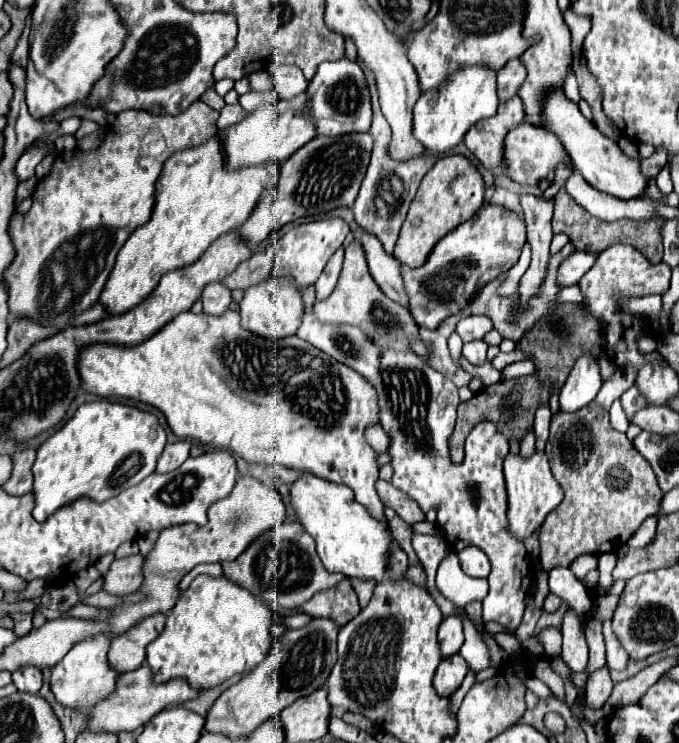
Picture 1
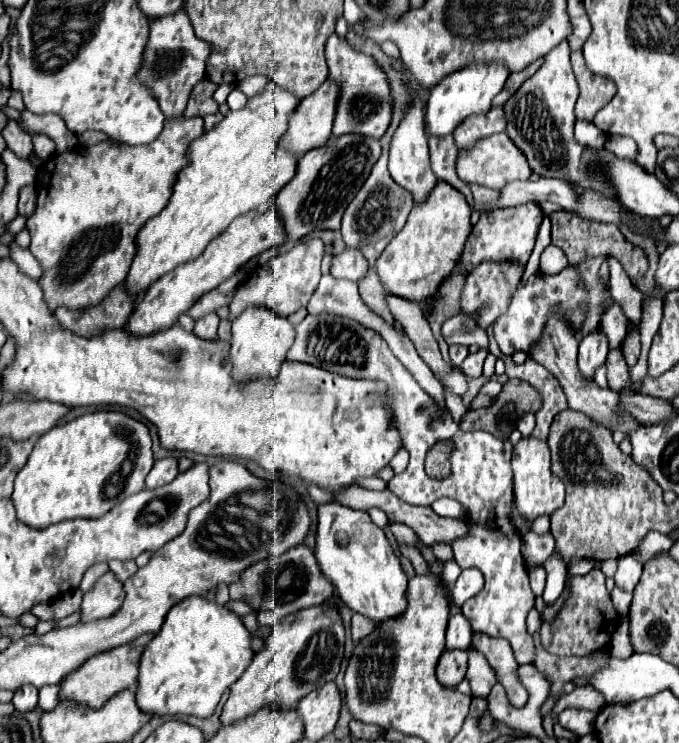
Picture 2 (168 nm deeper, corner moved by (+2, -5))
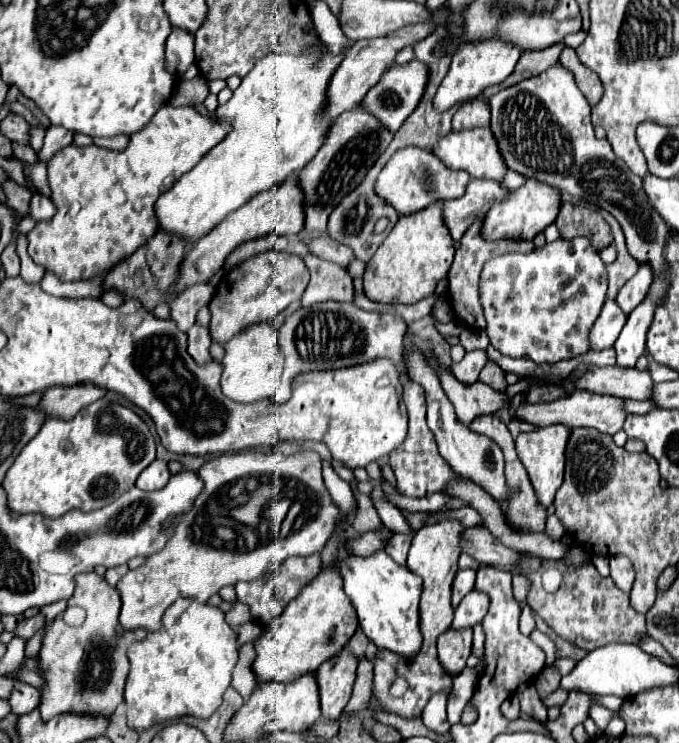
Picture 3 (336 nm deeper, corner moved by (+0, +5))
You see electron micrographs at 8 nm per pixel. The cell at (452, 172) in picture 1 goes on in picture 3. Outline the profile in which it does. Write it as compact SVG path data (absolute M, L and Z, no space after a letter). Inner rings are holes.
M436 200L432 206L414 214L402 216L386 242L376 250L364 272L364 292L376 302L402 302L414 304L426 296L432 296L436 284L446 278L454 260L454 240L444 222L444 200Z

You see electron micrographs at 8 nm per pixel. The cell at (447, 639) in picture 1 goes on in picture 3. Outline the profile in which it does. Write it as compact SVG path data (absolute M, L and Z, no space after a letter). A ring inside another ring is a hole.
M472 590L458 604L458 608L454 612L452 628L460 630L460 628L472 628L472 626L480 624L482 618L486 616L486 610L488 610L488 598L486 598L486 594Z

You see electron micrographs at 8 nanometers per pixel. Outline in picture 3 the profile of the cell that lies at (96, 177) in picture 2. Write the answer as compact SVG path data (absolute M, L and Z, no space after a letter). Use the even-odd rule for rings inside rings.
M162 106L162 110L158 110L158 114L152 118L150 126L142 128L138 134L132 134L128 148L122 152L94 144L70 144L62 148L48 162L48 184L52 190L50 198L56 206L56 214L50 220L36 222L32 232L28 232L28 254L36 264L54 272L62 282L92 280L98 274L110 272L118 262L126 260L156 234L158 226L154 202L158 196L171 188L184 172L194 168L198 160L212 150L224 138L224 134L228 134L228 130L228 124L200 116L192 106Z

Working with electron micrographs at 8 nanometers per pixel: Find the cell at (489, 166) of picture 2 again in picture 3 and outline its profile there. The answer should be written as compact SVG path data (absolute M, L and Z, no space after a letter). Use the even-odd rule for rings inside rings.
M472 128L472 130L460 130L450 132L446 138L442 138L432 152L452 170L466 170L472 178L488 178L488 180L502 180L508 172L508 166L504 162L504 156L498 148L498 140L494 138L490 128Z

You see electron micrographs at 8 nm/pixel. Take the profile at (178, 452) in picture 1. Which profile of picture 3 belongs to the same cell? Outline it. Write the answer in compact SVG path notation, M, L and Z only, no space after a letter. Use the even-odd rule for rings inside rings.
M154 460L148 468L142 470L142 474L136 480L136 486L142 490L158 490L162 486L166 486L170 478L170 470L168 470L168 462L164 460Z

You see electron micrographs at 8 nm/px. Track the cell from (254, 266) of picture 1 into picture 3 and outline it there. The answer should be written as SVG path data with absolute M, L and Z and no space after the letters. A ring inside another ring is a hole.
M196 284L180 292L170 304L172 318L176 320L178 328L186 332L194 324L198 310L206 306L212 296L214 296L214 288L210 284Z

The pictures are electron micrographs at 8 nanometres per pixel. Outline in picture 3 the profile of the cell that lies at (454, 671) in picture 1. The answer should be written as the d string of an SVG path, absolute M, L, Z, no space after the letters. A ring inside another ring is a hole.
M448 630L438 638L438 658L442 668L456 676L464 670L472 652L472 630Z

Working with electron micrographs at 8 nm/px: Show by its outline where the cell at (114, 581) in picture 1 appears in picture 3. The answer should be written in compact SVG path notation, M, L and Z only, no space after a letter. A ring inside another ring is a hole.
M96 572L78 574L76 590L68 600L68 606L84 608L86 622L80 628L76 628L68 626L62 620L62 616L56 616L52 624L48 624L40 648L40 660L44 668L42 678L46 680L40 698L42 718L50 720L56 714L64 712L88 712L110 716L116 710L116 706L124 700L124 686L130 674L130 662L126 660L130 638L126 638L126 632L116 632L122 630L118 624L120 592Z

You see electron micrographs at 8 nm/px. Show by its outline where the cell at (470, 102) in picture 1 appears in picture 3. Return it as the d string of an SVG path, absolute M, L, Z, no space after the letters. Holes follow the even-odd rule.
M488 38L482 42L466 42L462 48L458 48L452 56L452 64L448 68L448 74L444 76L436 96L434 96L434 110L446 112L452 106L458 106L462 102L468 102L484 92L484 88L500 84L508 78L508 74L514 70L520 50L514 44L500 42L498 38Z

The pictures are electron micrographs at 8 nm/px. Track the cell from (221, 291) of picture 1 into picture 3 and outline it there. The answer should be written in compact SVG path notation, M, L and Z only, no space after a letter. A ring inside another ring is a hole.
M194 324L188 330L188 350L190 350L190 356L196 358L196 362L208 362L210 360L210 352L208 352L210 344L212 344L212 338L210 338L208 326Z

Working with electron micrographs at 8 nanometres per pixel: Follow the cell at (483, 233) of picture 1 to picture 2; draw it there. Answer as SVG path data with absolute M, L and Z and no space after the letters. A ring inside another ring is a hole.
M534 202L514 206L514 208L500 208L500 210L482 214L478 224L472 228L472 234L468 236L468 242L466 242L466 248L462 252L458 266L464 272L470 272L474 266L478 266L484 260L520 262L520 266L526 266L526 262L534 250L534 242L536 242L542 218L544 218L544 212Z

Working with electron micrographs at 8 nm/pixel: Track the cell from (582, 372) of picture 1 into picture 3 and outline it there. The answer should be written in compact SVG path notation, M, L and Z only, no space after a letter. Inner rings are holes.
M606 300L600 316L590 330L590 350L612 348L622 326L626 324L626 314L618 308L616 300Z

